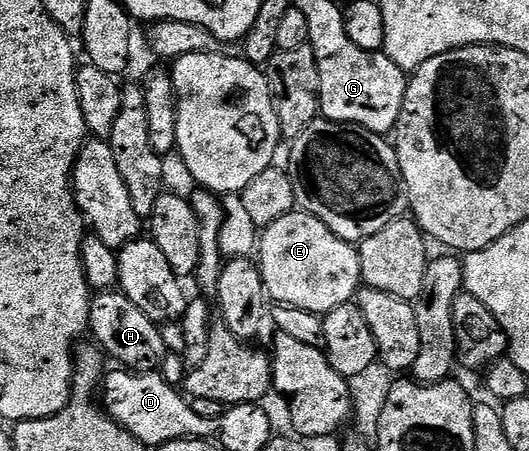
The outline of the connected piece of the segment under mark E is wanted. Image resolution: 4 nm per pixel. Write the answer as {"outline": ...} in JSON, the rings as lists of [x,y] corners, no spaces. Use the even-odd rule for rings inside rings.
{"outline":[[[293,210],[269,228],[263,229],[258,243],[258,263],[264,279],[264,288],[277,305],[289,304],[298,310],[326,314],[349,303],[361,287],[360,254],[349,241],[338,238],[316,216],[303,210]]]}

